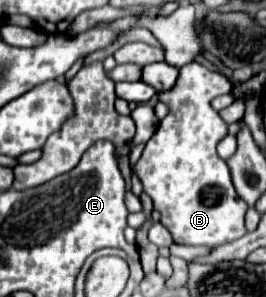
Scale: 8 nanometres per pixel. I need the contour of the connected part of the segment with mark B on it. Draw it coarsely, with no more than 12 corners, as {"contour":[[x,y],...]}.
{"contour":[[199,62],[159,92],[169,114],[135,172],[177,244],[247,233]]}

